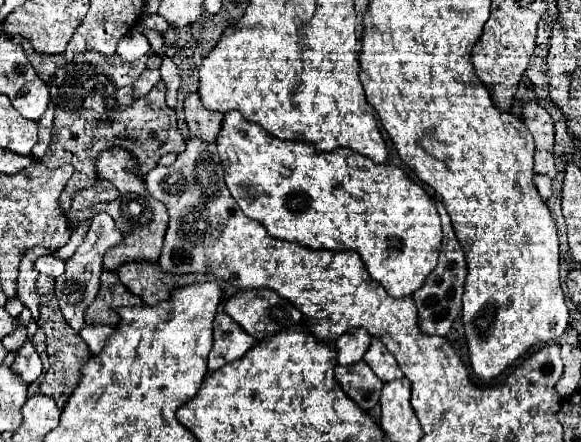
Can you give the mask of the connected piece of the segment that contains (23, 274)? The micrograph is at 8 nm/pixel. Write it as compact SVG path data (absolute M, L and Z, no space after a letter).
M34 246L24 254L24 260L20 264L20 272L18 272L18 292L16 298L30 308L34 322L38 322L38 292L36 292L36 278L38 278L38 270L34 268L34 260L38 260L38 256L46 256L52 254L54 250L44 248L44 246Z

